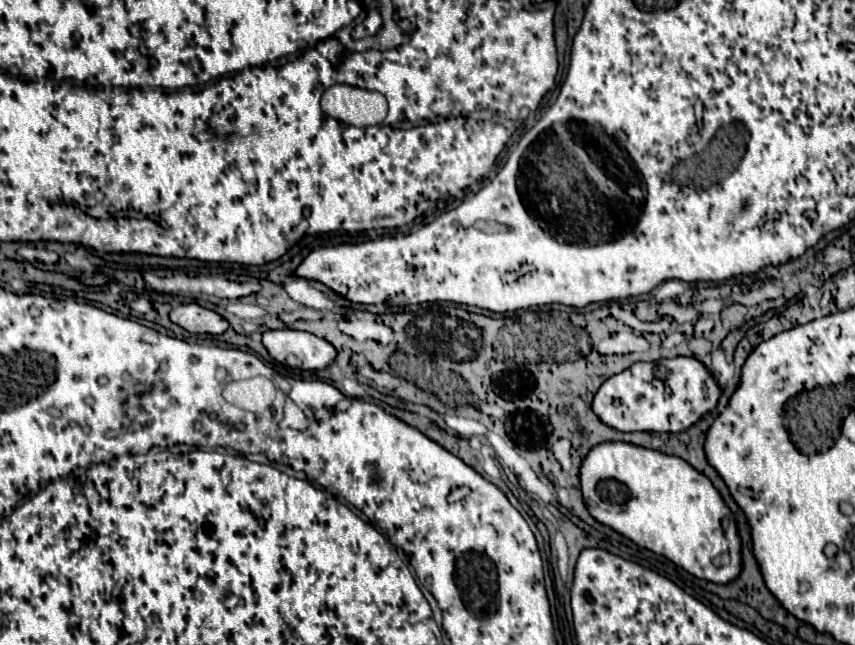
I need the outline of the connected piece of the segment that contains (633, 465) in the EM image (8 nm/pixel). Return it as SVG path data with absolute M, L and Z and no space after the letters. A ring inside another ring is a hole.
M602 443L592 447L590 453L584 457L580 469L580 483L590 515L596 521L622 533L624 537L632 539L636 545L664 555L688 573L700 579L708 579L712 583L726 585L740 575L742 539L738 535L734 513L724 503L712 481L684 459L636 447L630 443Z

